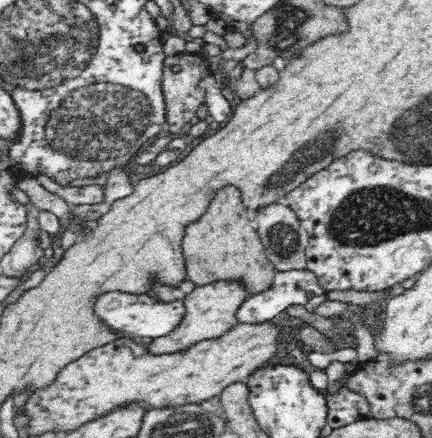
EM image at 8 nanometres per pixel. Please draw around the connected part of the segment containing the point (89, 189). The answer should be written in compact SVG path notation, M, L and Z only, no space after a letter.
M36 177L36 183L53 195L63 197L67 203L75 206L101 203L106 185L83 185L83 187L60 187L49 177Z

